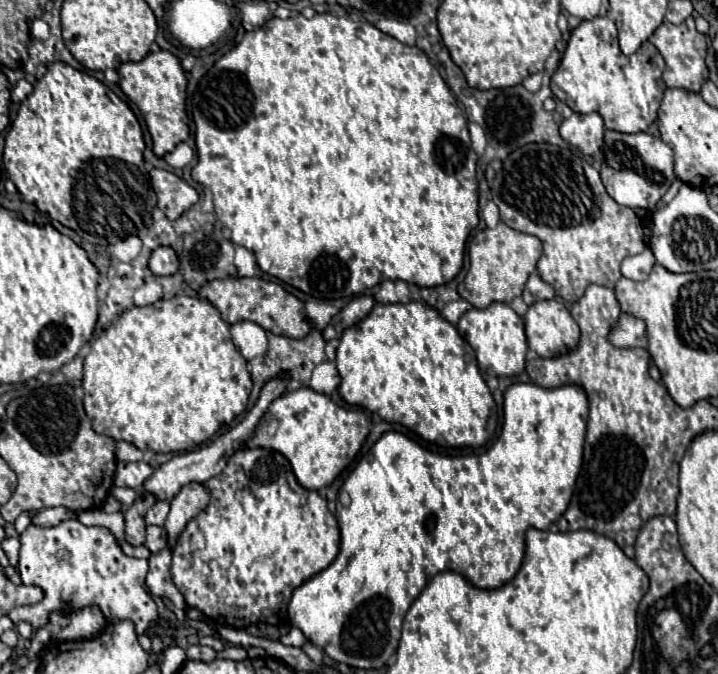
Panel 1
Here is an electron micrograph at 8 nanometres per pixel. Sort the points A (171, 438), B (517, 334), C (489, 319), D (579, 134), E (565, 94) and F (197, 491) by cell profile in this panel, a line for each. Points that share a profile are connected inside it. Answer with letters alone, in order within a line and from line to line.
A
B C
D
E
F

